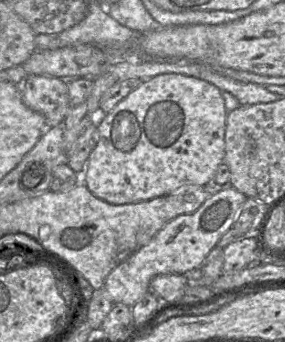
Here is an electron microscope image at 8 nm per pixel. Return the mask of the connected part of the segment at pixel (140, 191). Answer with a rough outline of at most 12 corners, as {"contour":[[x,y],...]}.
{"contour":[[161,74],[98,126],[77,173],[113,205],[211,186],[228,111]]}

